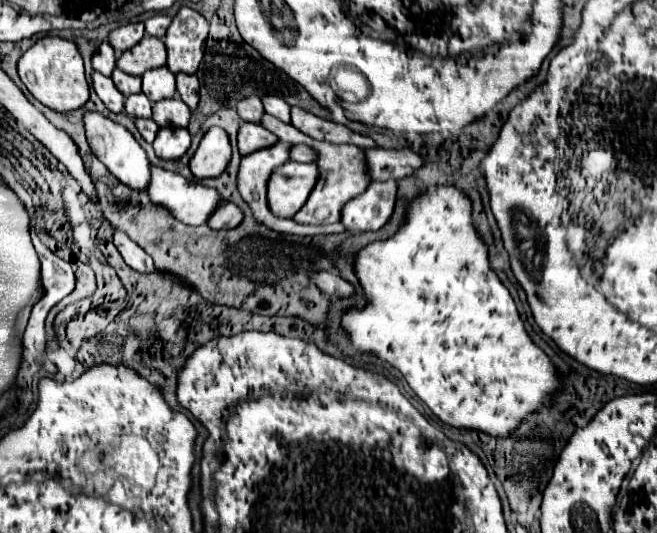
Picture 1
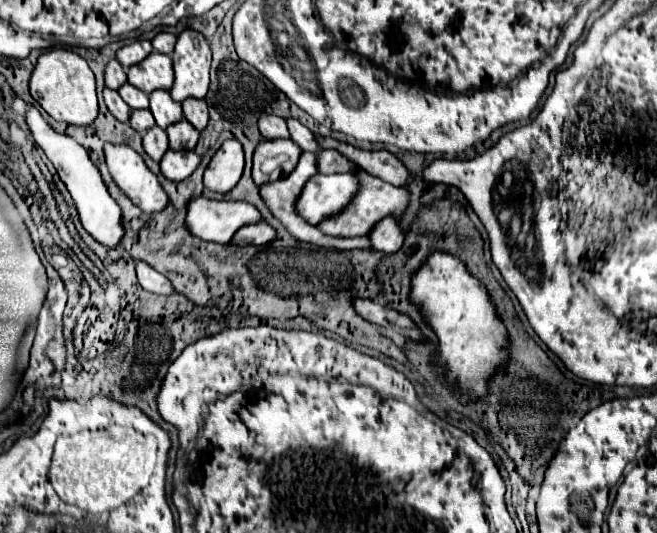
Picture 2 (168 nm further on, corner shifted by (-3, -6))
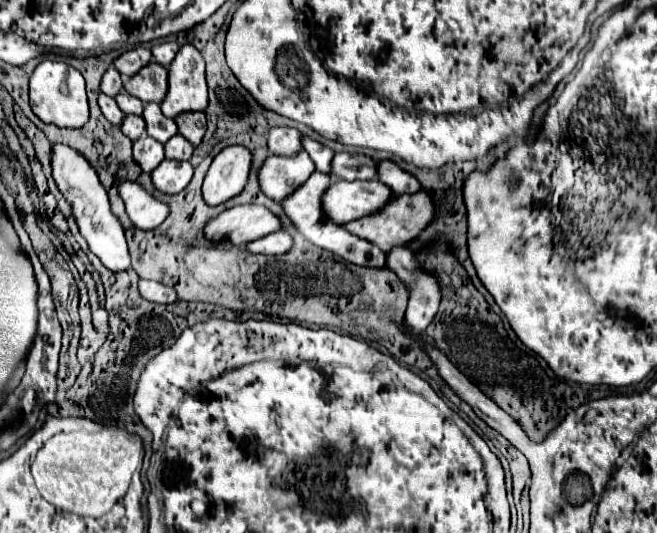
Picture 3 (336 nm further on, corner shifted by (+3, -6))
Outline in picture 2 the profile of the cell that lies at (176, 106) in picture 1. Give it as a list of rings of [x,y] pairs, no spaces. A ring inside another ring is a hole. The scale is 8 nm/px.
[[[181,120],[179,124],[171,124],[171,128],[167,128],[167,136],[169,136],[169,146],[173,150],[193,150],[197,140],[199,140],[199,132],[195,132],[195,128],[191,128],[191,124],[187,124],[187,120]]]

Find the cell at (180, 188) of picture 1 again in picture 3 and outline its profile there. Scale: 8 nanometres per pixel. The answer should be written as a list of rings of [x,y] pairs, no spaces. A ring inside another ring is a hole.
[[[255,204],[235,206],[205,224],[205,236],[213,240],[229,238],[237,246],[245,246],[277,230],[281,230],[281,220],[265,206]]]

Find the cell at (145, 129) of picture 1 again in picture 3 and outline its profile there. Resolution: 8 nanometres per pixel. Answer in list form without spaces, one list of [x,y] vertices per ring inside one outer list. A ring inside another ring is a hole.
[[[147,134],[141,136],[141,140],[133,142],[133,158],[141,166],[143,172],[151,174],[161,162],[163,162],[163,144],[157,144],[157,140],[149,138]]]

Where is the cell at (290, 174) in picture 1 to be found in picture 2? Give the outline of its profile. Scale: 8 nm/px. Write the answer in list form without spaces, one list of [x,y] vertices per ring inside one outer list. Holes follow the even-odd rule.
[[[315,174],[299,194],[295,212],[309,224],[319,224],[327,216],[341,212],[353,200],[355,192],[357,180],[351,174]]]

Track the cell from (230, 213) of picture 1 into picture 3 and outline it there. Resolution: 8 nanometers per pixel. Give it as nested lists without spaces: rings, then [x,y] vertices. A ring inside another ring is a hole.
[[[279,230],[273,232],[261,240],[255,240],[251,244],[247,244],[247,250],[253,254],[269,254],[269,256],[281,256],[287,254],[293,246],[293,238],[287,230]]]

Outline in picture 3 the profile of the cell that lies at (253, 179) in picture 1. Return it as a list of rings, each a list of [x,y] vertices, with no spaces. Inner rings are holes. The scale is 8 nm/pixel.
[[[313,172],[311,178],[293,192],[293,196],[289,196],[287,200],[281,202],[285,214],[291,218],[291,222],[297,226],[297,230],[309,240],[313,242],[315,246],[323,248],[323,250],[329,250],[333,252],[335,256],[341,256],[343,260],[351,262],[351,264],[357,264],[357,266],[369,266],[369,268],[385,268],[385,254],[369,244],[367,240],[361,240],[357,236],[353,236],[351,232],[347,232],[343,226],[331,222],[325,214],[323,214],[323,194],[329,190],[329,184],[331,184],[331,178],[327,174],[321,174],[321,172]]]

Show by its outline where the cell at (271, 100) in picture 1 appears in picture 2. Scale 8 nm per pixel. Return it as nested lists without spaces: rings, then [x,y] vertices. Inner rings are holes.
[[[285,118],[285,122],[287,122],[287,130],[291,132],[291,140],[295,140],[303,150],[319,152],[319,146],[315,142],[315,136],[313,136],[313,132],[307,126],[303,126],[295,118]]]

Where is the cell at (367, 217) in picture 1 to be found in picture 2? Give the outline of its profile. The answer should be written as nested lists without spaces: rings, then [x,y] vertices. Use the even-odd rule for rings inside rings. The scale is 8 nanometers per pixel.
[[[387,216],[387,218],[379,220],[379,224],[375,228],[371,228],[371,232],[367,236],[369,236],[371,246],[375,250],[387,252],[387,254],[397,252],[403,244],[403,230],[393,216]]]

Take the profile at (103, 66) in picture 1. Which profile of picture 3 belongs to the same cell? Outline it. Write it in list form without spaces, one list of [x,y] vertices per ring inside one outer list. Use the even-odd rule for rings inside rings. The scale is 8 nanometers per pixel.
[[[109,66],[109,70],[103,74],[103,80],[101,80],[101,92],[107,96],[117,96],[121,90],[123,90],[121,74],[113,66]]]

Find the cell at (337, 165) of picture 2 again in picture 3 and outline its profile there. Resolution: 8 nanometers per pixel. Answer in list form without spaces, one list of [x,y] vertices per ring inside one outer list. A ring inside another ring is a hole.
[[[335,154],[333,176],[341,180],[373,180],[377,178],[377,162],[363,154]]]

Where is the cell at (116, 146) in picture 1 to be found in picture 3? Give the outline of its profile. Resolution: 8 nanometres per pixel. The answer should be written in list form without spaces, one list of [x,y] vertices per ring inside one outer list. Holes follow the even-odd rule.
[[[123,182],[119,194],[127,206],[131,222],[141,230],[153,230],[169,216],[169,206],[155,200],[137,182]]]

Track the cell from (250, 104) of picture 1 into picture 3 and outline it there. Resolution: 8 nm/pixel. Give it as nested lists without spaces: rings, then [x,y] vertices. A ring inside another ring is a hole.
[[[273,128],[269,132],[269,152],[275,156],[297,156],[303,150],[303,134],[297,128]]]

